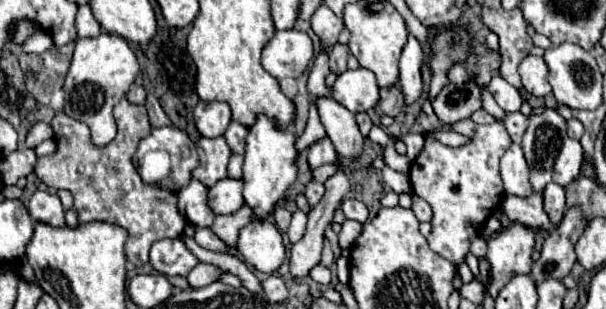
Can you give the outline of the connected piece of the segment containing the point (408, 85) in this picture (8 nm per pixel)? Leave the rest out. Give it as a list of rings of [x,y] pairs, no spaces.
[[[409,34],[407,44],[401,52],[401,60],[399,60],[399,84],[403,88],[403,96],[407,104],[415,102],[423,90],[421,66],[423,66],[421,44],[417,42],[413,34]]]

